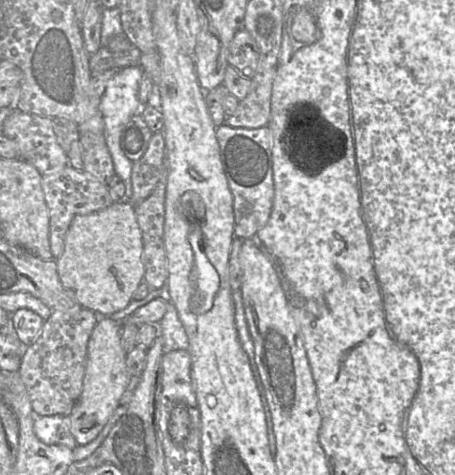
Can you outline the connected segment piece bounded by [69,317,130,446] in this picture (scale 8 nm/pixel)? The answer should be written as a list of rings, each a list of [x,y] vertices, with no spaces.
[[[99,317],[88,341],[87,359],[81,395],[72,412],[70,432],[77,445],[94,440],[119,405],[119,399],[130,379],[126,353],[121,346],[121,322]]]

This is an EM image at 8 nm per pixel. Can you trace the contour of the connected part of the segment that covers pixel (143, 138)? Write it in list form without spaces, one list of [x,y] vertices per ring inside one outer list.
[[[134,115],[121,134],[120,145],[128,159],[132,162],[139,160],[146,152],[153,132],[147,126],[142,115]]]

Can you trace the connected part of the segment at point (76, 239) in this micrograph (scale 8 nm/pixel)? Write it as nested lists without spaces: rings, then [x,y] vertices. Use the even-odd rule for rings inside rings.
[[[128,201],[113,202],[103,210],[76,216],[65,237],[64,251],[56,260],[57,273],[62,285],[72,290],[78,303],[98,316],[107,316],[127,307],[132,294],[143,282],[145,266],[142,260],[142,232],[138,225],[134,206]]]

